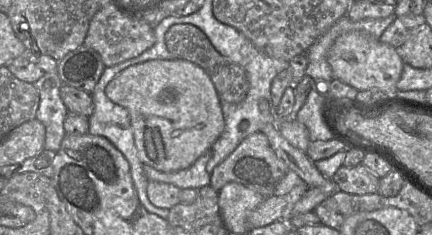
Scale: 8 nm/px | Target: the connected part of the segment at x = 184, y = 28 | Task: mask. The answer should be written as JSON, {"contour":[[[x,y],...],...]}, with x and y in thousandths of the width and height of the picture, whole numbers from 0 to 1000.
{"contour":[[[391,68],[370,94],[375,98],[375,115],[389,106],[382,149],[387,209],[407,251],[426,251],[463,281],[493,349],[512,434],[558,438],[576,387],[576,349],[565,294],[512,234],[475,136],[458,111],[440,102],[440,89],[431,81]]]}

